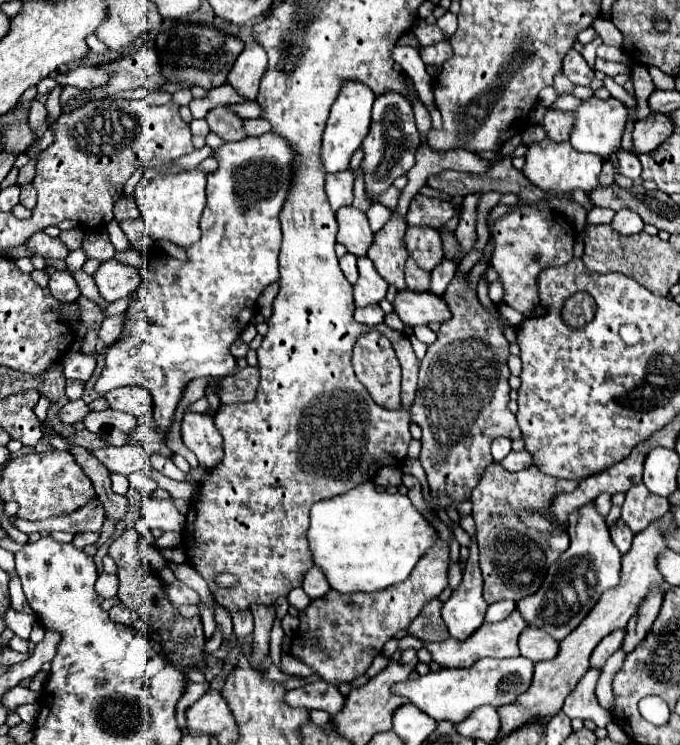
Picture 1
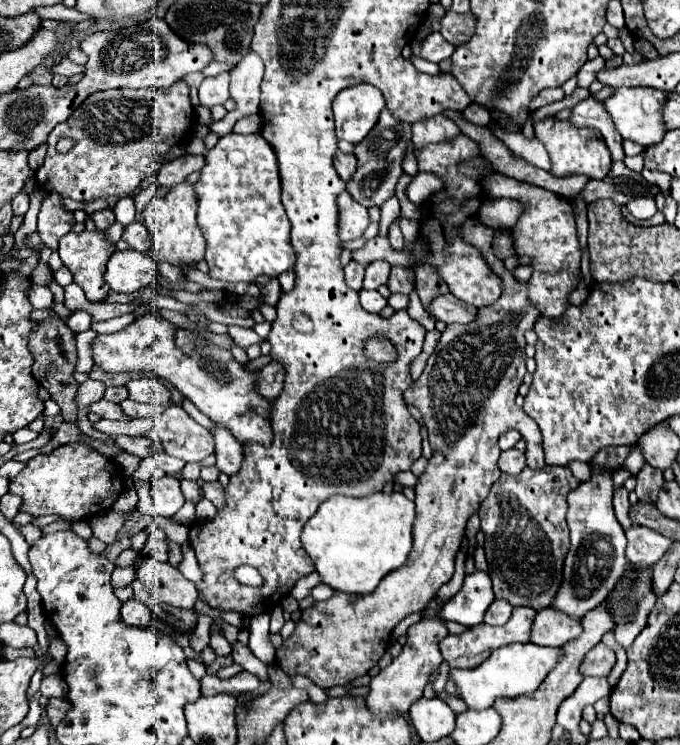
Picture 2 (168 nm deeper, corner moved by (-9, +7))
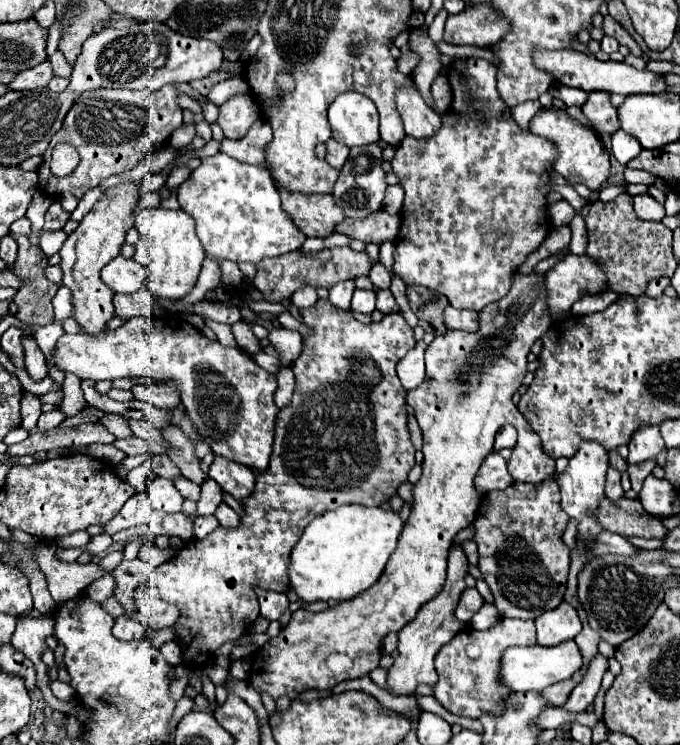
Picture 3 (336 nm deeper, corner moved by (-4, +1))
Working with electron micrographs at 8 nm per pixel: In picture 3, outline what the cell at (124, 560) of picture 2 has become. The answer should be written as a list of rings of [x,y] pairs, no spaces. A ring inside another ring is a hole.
[[[40,540],[38,542],[38,566],[46,574],[48,590],[56,604],[62,604],[74,596],[78,596],[90,582],[110,574],[102,570],[98,564],[80,564],[80,562],[62,562],[56,558],[56,542],[54,540]]]

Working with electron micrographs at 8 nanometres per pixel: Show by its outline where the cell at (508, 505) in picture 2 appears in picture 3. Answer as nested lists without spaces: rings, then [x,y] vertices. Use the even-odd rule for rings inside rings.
[[[550,476],[538,484],[514,482],[506,490],[492,490],[482,496],[478,516],[474,520],[474,542],[478,544],[478,568],[494,594],[494,606],[502,618],[522,618],[536,620],[540,614],[554,610],[562,604],[566,592],[570,550],[562,540],[568,518],[560,510],[560,488],[556,478]]]

